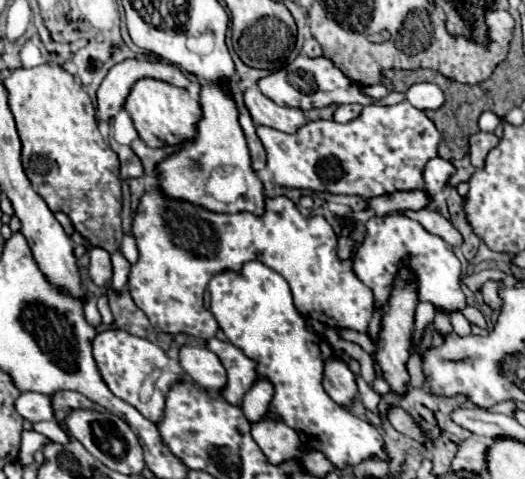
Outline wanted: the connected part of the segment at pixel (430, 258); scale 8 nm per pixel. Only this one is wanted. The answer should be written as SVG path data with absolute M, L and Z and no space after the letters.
M392 213L386 217L370 217L366 221L366 237L358 245L358 249L352 253L350 261L352 261L352 271L356 273L356 277L372 289L374 307L386 307L388 305L388 297L392 293L392 285L394 285L394 279L396 279L400 269L408 269L412 273L414 283L418 287L418 299L420 301L428 301L438 311L444 311L444 313L462 311L466 307L466 297L460 289L460 261L452 253L452 247L446 241L442 241L440 237L428 233L418 221L408 219L404 213Z

